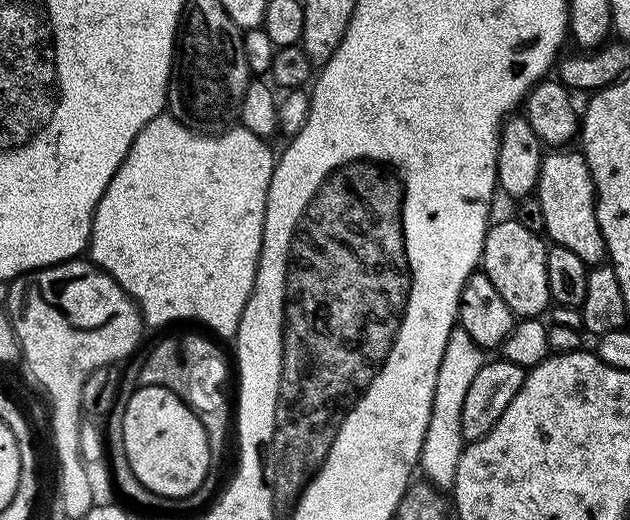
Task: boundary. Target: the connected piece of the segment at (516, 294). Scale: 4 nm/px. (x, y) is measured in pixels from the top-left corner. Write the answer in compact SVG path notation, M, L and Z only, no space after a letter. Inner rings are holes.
M514 218L500 220L491 225L484 239L484 252L480 255L482 271L498 289L510 310L519 319L535 319L551 303L549 283L546 279L546 254L549 245L538 232L526 230L522 222Z

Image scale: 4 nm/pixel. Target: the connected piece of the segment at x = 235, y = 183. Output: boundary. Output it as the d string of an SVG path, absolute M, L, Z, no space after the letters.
M171 114L154 117L141 130L138 138L134 138L126 158L111 173L110 186L106 186L106 194L102 194L96 207L96 213L92 219L90 260L97 268L110 274L110 278L114 278L114 282L118 282L118 286L122 286L122 290L126 290L126 294L136 301L145 325L168 324L171 320L201 320L206 327L213 328L217 332L215 333L217 337L235 337L242 314L246 310L246 302L254 290L256 271L260 265L266 198L272 172L276 169L274 152L272 156L268 144L269 141L265 137L239 126L233 126L228 131L219 134L191 132L186 125L180 124Z

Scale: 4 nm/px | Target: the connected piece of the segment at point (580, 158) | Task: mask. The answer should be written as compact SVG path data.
M572 150L549 151L540 167L534 199L542 206L542 218L546 218L544 232L553 245L566 246L566 250L578 254L584 264L603 264L606 249L596 217L596 187L592 171L584 161L583 151L568 151Z

